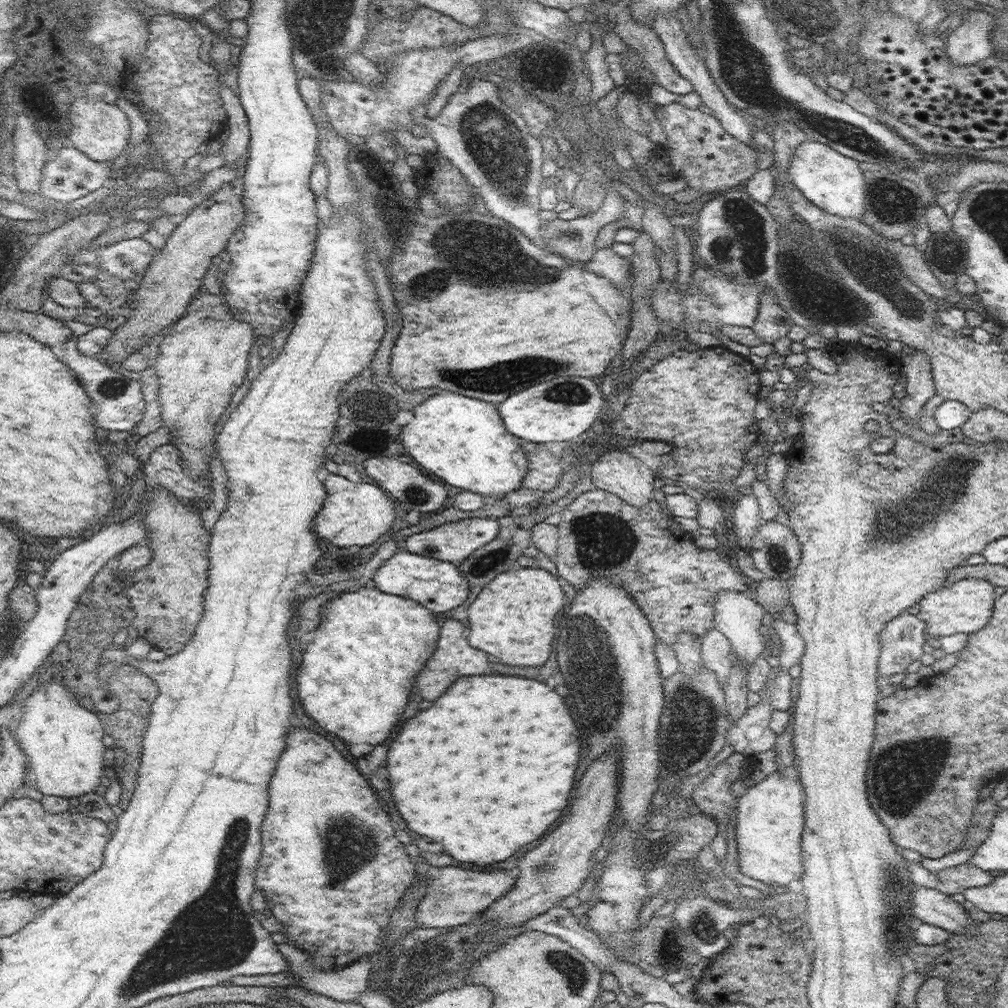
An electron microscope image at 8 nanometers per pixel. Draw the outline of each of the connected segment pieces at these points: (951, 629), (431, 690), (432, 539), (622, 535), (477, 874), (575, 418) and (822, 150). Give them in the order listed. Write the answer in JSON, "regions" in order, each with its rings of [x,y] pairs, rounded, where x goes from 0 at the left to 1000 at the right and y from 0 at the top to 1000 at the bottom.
{"regions":[[[[957,574],[950,575],[942,582],[937,582],[929,587],[921,587],[910,599],[913,607],[911,612],[915,617],[919,617],[919,626],[927,631],[942,631],[942,629],[952,628],[961,629],[970,627],[978,621],[979,617],[983,614],[985,609],[985,600],[988,595],[988,588],[986,586],[986,580],[981,576],[973,574]]],[[[440,613],[442,617],[438,619],[438,625],[437,625],[437,635],[433,639],[433,645],[431,649],[427,651],[427,655],[423,657],[419,669],[413,671],[413,677],[411,681],[415,683],[415,688],[421,692],[421,694],[433,694],[437,688],[442,687],[442,679],[446,683],[446,679],[458,671],[470,671],[470,669],[478,669],[482,663],[484,663],[484,655],[482,655],[482,649],[478,645],[470,645],[464,635],[460,633],[460,623],[454,615],[444,615]]],[[[466,514],[457,515],[452,520],[438,520],[429,526],[415,528],[405,532],[400,543],[415,552],[423,552],[427,555],[440,556],[449,560],[458,558],[462,552],[466,552],[476,542],[485,540],[495,530],[495,519],[491,514]]],[[[589,484],[588,487],[579,488],[569,495],[567,499],[563,501],[562,505],[557,508],[558,511],[556,520],[553,522],[553,526],[555,527],[555,536],[553,541],[554,549],[552,550],[550,559],[554,564],[554,571],[556,571],[556,573],[560,573],[560,575],[563,575],[563,577],[567,579],[571,585],[581,583],[583,575],[593,575],[593,573],[599,573],[599,575],[605,575],[605,577],[613,579],[615,583],[618,583],[620,587],[623,587],[623,590],[629,595],[629,598],[637,605],[637,607],[641,607],[640,610],[642,611],[645,621],[648,623],[653,635],[655,635],[655,637],[659,637],[659,639],[663,639],[663,641],[668,641],[675,627],[685,627],[688,629],[688,631],[697,632],[703,625],[706,625],[706,623],[709,622],[709,596],[711,590],[715,586],[736,588],[742,586],[742,583],[738,577],[738,572],[735,567],[732,567],[726,563],[724,560],[718,558],[716,550],[711,552],[709,546],[694,546],[694,544],[690,544],[690,540],[688,540],[687,532],[684,532],[680,527],[678,527],[675,520],[670,518],[669,513],[665,511],[665,508],[663,511],[662,507],[662,505],[655,502],[650,494],[647,494],[643,500],[639,500],[631,504],[631,502],[619,498],[609,489],[601,488],[597,485]]],[[[440,859],[437,865],[437,871],[429,871],[427,879],[423,882],[421,892],[417,892],[415,902],[413,902],[413,915],[417,920],[421,921],[449,921],[456,918],[464,917],[472,912],[474,907],[482,904],[486,897],[500,889],[512,876],[512,871],[507,870],[504,865],[506,863],[458,863],[458,861],[450,861],[450,859]]],[[[558,373],[558,375],[548,375],[530,385],[512,389],[504,397],[500,397],[494,405],[500,423],[504,425],[506,431],[535,441],[536,438],[548,438],[548,437],[565,438],[567,436],[577,434],[581,428],[588,425],[591,416],[595,414],[597,401],[599,401],[597,389],[593,387],[587,375]]],[[[801,138],[788,151],[784,161],[783,175],[786,182],[808,204],[833,216],[847,216],[856,220],[859,179],[849,158],[833,153],[820,143]]]]}

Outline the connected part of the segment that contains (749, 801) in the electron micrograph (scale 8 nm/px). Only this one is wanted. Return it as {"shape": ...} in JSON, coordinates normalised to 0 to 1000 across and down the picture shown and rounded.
{"shape":[[[790,758],[779,766],[768,764],[732,793],[729,836],[732,838],[732,859],[738,869],[781,880],[797,867],[795,837],[800,786],[790,764]]]}

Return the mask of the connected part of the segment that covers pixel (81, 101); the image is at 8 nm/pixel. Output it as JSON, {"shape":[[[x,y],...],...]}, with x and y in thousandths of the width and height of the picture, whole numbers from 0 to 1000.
{"shape":[[[82,91],[81,95],[73,97],[68,114],[70,130],[68,144],[81,150],[89,159],[103,161],[113,159],[122,153],[129,137],[129,123],[127,115],[117,107],[99,97],[91,97]]]}

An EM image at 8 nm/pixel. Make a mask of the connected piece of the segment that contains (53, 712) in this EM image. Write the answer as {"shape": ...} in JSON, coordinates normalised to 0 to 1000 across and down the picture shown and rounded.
{"shape":[[[54,675],[36,681],[21,700],[22,710],[13,726],[36,770],[35,782],[44,789],[67,793],[94,786],[95,780],[102,777],[104,741],[101,732],[105,718],[84,702],[78,689]]]}

